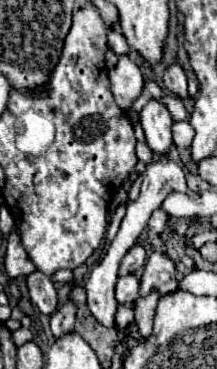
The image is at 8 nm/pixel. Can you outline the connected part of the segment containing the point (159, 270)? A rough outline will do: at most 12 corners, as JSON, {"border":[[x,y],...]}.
{"border":[[153,253],[141,277],[141,295],[177,289],[175,263]]}

